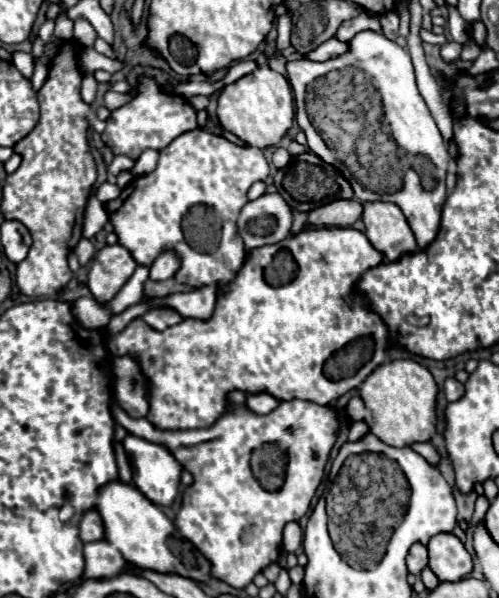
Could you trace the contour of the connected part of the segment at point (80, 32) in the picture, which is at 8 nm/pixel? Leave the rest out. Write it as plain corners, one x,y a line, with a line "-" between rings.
85,17
75,19
75,41
81,47
93,47
95,39
97,39
97,31
93,29
93,25

